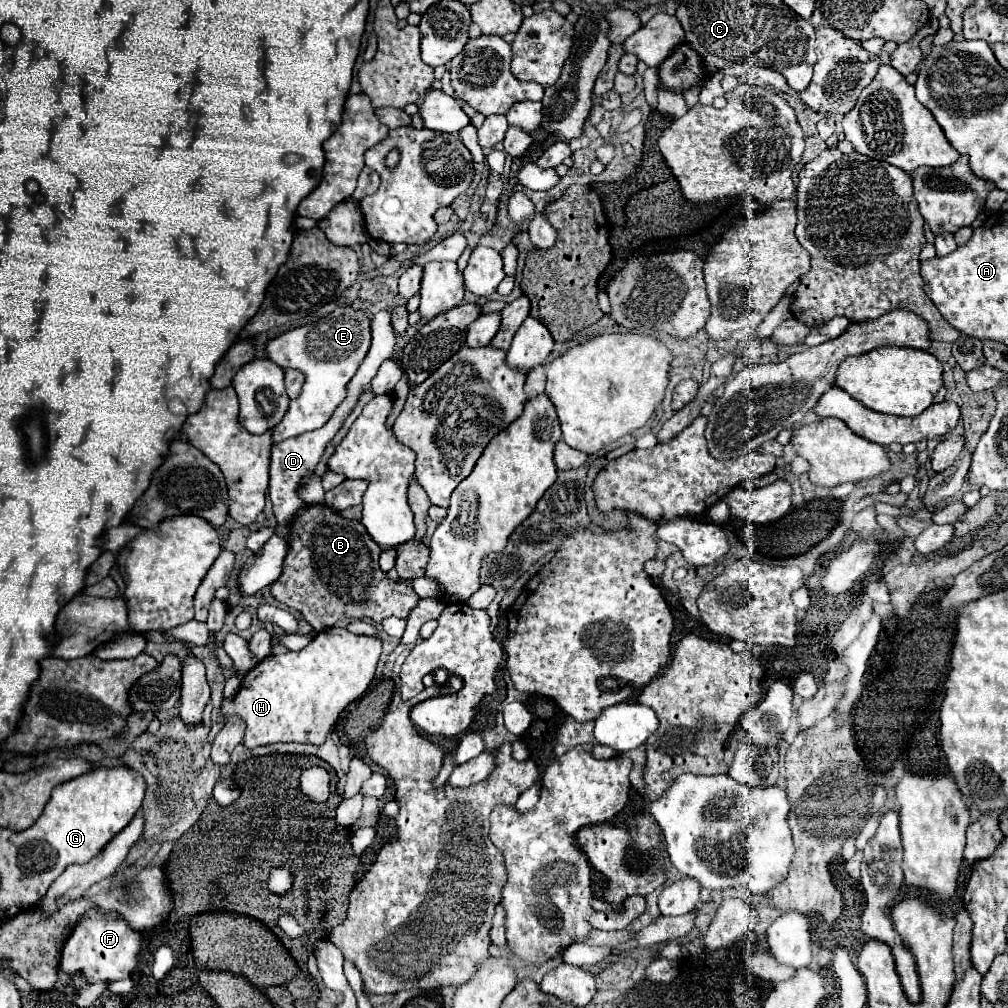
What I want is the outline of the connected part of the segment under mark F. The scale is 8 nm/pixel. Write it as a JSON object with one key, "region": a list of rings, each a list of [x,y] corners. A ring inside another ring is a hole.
{"region":[[[89,909],[73,927],[71,935],[63,945],[61,969],[69,975],[77,971],[85,973],[91,983],[97,981],[117,981],[133,973],[139,963],[141,935],[133,933],[133,927],[119,913],[103,913],[101,909]]]}

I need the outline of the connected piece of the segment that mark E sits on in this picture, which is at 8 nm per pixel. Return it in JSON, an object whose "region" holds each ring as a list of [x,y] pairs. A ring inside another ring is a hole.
{"region":[[[349,305],[337,307],[325,319],[291,329],[267,345],[267,355],[283,369],[299,369],[305,375],[303,391],[291,401],[285,417],[273,429],[273,441],[295,437],[305,431],[319,429],[329,421],[333,409],[345,399],[345,385],[351,381],[353,373],[365,359],[371,345],[371,317],[365,311],[353,309]]]}

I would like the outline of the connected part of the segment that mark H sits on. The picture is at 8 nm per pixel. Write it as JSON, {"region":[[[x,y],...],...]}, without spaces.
{"region":[[[329,627],[315,635],[315,639],[303,647],[301,651],[269,655],[265,661],[259,661],[241,681],[241,689],[233,699],[223,699],[219,707],[219,717],[225,719],[229,715],[237,715],[245,721],[245,737],[243,747],[255,749],[259,745],[269,743],[313,743],[323,745],[339,721],[341,711],[353,703],[357,697],[365,693],[371,679],[375,677],[377,663],[381,655],[381,639],[365,637],[349,633],[345,627]]]}

